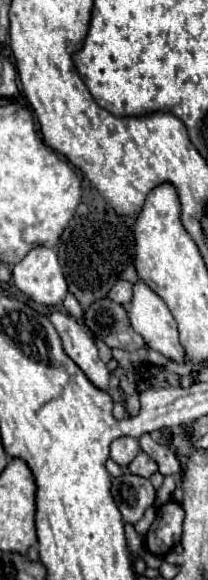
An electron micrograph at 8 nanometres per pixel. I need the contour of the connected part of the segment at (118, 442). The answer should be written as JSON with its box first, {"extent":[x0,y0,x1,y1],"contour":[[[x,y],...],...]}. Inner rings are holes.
{"extent":[111,437,139,467],"contour":[[[119,437],[111,443],[111,459],[121,465],[127,467],[139,453],[139,443],[133,437]]]}

